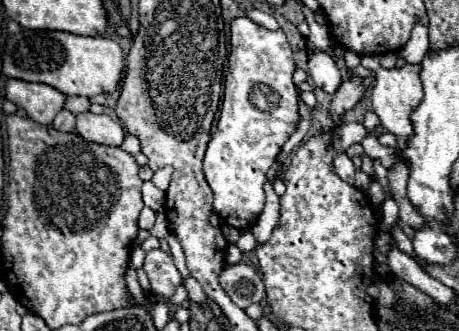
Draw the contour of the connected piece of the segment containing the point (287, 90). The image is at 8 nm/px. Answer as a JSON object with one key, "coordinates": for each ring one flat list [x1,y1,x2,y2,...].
{"coordinates":[[247,16,235,18,231,22,231,54,229,54,229,70,223,84,221,116,219,116,217,132,213,134,205,152,203,172,213,190,215,214,219,214,221,220,233,228,251,228,255,224,265,204,263,184,267,180,267,170,275,162,277,154,281,152,289,136,297,130,299,110,297,110,297,90,293,84,295,68,297,66,293,62,291,46,281,28,267,30,255,24,253,20,249,20]]}

